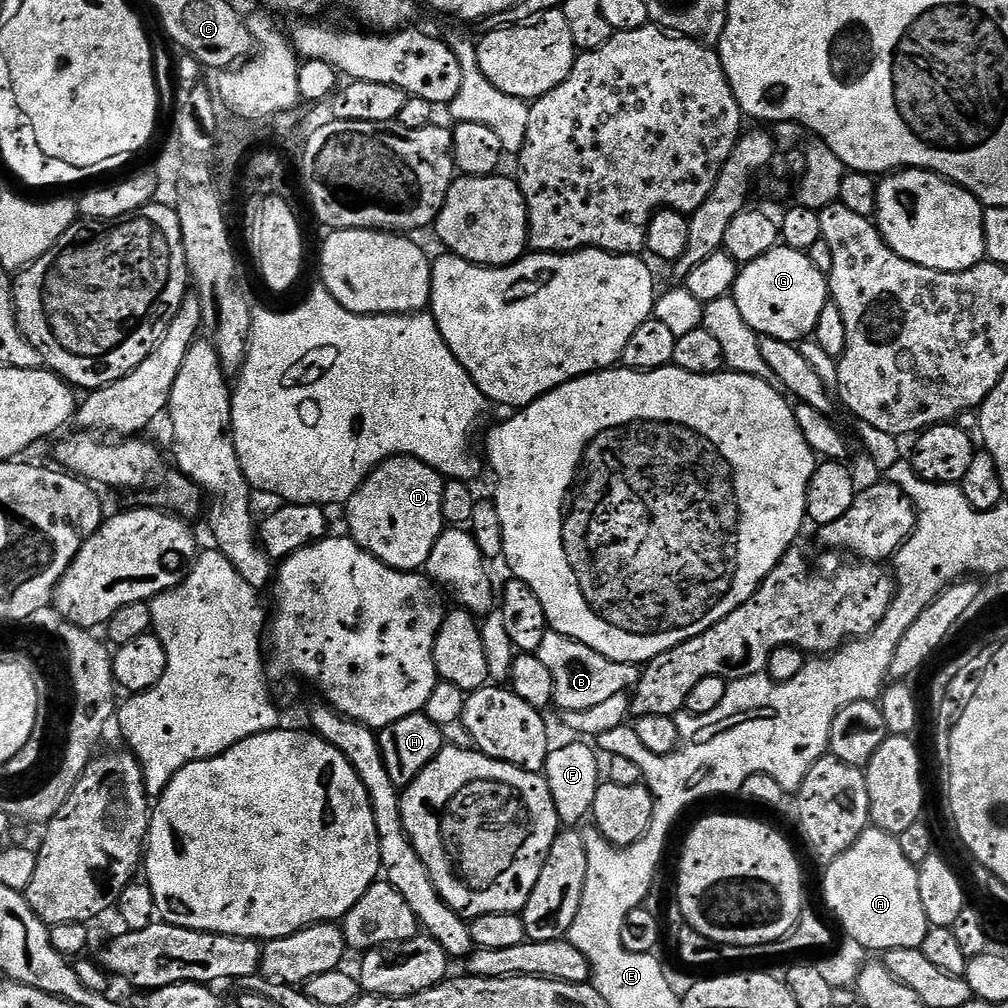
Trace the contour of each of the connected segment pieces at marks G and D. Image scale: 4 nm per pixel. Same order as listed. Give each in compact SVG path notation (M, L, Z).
M777 246L741 267L734 299L742 318L757 334L796 344L813 335L819 314L830 303L828 277L810 262L807 252Z
M392 456L383 460L376 469L362 482L362 486L346 502L348 508L347 535L362 546L374 558L378 558L386 566L403 572L420 572L430 558L440 535L446 529L442 514L442 490L445 477L435 472L426 462L413 456Z

